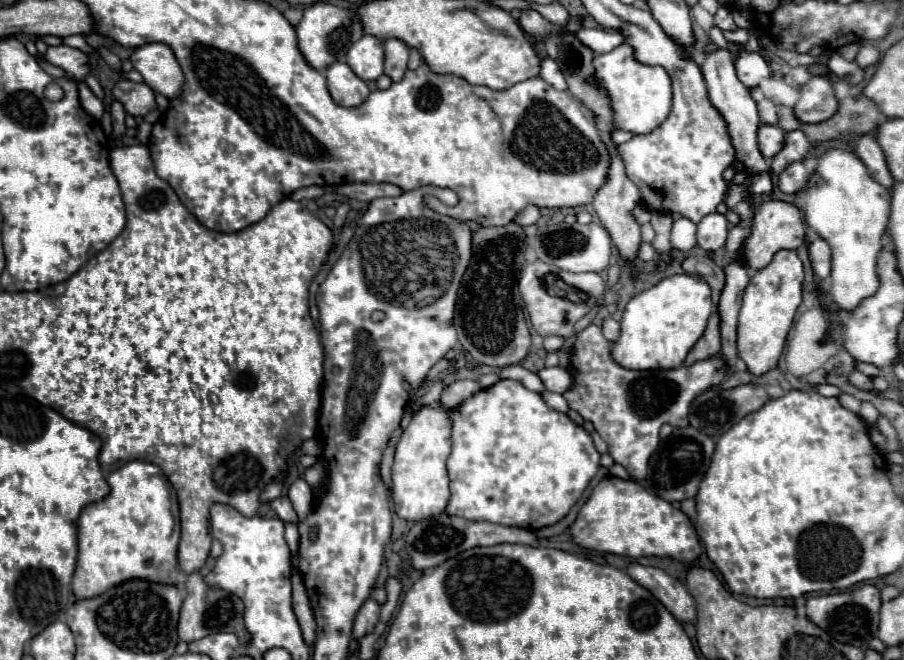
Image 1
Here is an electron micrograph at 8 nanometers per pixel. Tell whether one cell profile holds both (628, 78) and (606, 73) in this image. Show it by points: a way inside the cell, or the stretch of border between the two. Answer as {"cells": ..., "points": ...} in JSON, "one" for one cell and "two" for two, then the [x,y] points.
{"cells":"one","points":[[611,79]]}

